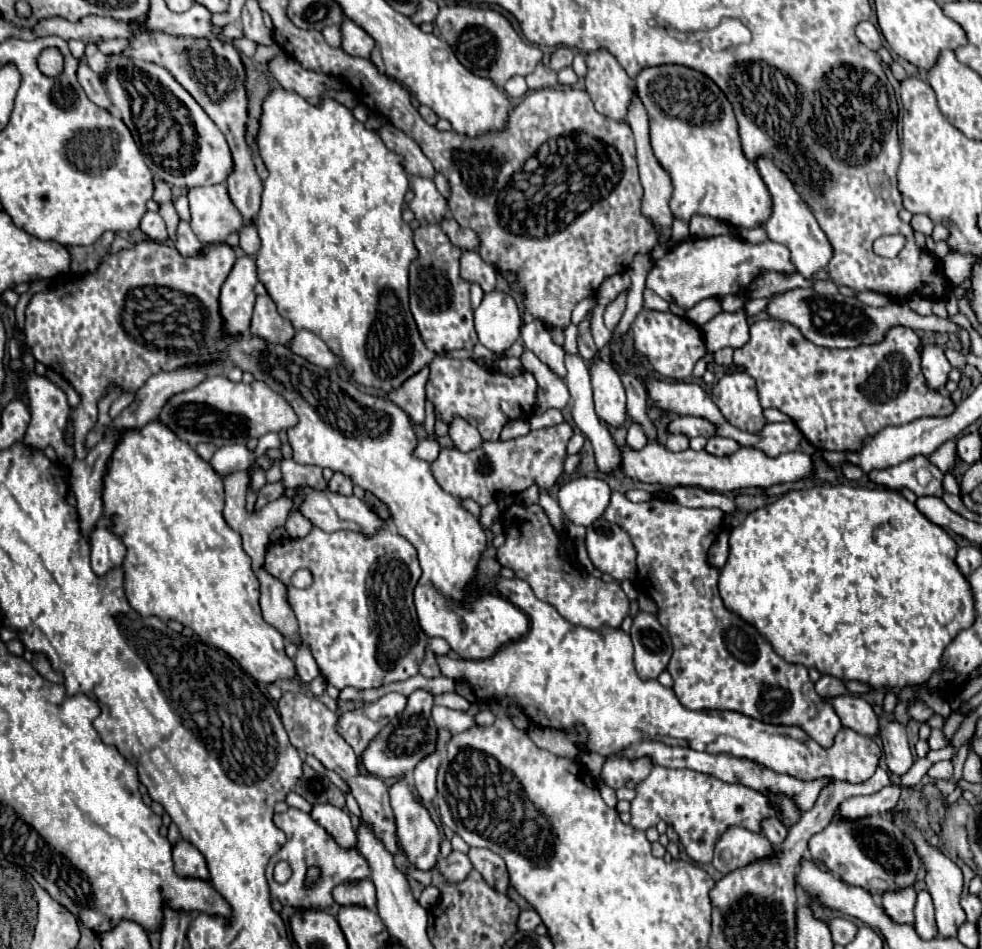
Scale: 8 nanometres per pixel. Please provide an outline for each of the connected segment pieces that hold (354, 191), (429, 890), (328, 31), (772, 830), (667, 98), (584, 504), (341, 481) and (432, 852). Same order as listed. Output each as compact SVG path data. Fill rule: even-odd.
M283 87L271 89L269 95L265 97L265 101L261 103L261 121L259 121L259 133L257 133L257 147L259 147L259 155L265 163L265 167L269 171L269 177L263 183L261 211L259 211L259 217L255 221L259 239L261 239L261 249L255 257L259 281L265 285L267 293L275 301L277 311L281 313L281 317L289 319L291 325L297 331L307 329L307 331L315 333L331 349L335 349L343 355L343 359L345 359L343 365L345 365L347 371L353 373L357 383L367 385L367 387L379 387L379 389L389 393L391 389L399 387L407 377L415 375L425 363L429 363L435 357L433 351L429 351L423 345L423 341L419 337L419 331L417 331L417 325L415 325L415 321L411 317L411 311L409 311L409 291L407 291L409 281L407 281L407 275L409 275L409 263L417 257L417 249L413 245L413 229L401 217L401 213L403 213L403 195L409 187L405 167L401 165L401 157L397 157L397 153L393 153L385 147L379 133L365 129L365 125L353 117L351 109L337 103L335 99L323 95L321 103L313 105L313 103L305 101L299 93L287 91Z
M425 887L421 897L419 897L419 903L425 907L425 909L431 909L439 899L439 889L437 887Z
M337 25L325 27L325 29L323 29L323 37L325 37L325 41L327 41L329 45L341 47L341 27L337 27Z
M777 817L765 819L761 825L763 825L765 837L769 837L769 841L773 841L773 845L779 845L781 841L785 841L785 837L789 833L789 829L785 829L785 825L781 825L781 819L777 819Z
M683 65L645 67L635 77L635 85L649 115L653 153L675 179L673 215L689 221L691 215L701 213L737 227L763 225L771 215L771 195L741 149L737 121L725 93L707 75Z
M577 477L561 487L559 505L565 517L575 525L591 525L595 519L603 517L611 497L611 487L603 479Z
M333 473L331 481L329 481L329 489L333 489L333 493L353 495L353 481L349 477L345 477L343 473Z
M401 777L401 781L395 781L389 787L389 797L391 797L391 807L393 807L393 813L395 813L395 821L397 821L397 837L399 837L401 849L405 851L409 863L417 865L423 871L429 871L439 857L441 835L439 835L437 825L433 823L429 811L421 805L409 777Z

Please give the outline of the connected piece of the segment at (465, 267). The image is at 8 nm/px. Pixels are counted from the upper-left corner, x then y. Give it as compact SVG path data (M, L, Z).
M463 251L461 277L465 277L465 281L469 283L477 283L483 289L483 293L495 291L497 271L489 263L485 263L477 251Z

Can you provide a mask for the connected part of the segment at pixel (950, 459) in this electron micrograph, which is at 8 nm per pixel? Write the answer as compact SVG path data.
M945 441L945 445L937 447L929 457L927 457L941 473L947 473L955 467L957 461L957 441Z

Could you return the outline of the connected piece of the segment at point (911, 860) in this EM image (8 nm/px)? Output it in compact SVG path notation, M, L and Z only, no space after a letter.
M879 815L853 823L833 819L829 827L809 839L809 851L813 859L825 863L827 869L839 875L845 883L861 887L875 897L893 889L903 889L905 885L915 885L917 873L923 867L921 857L917 857L917 849L907 833L893 825L891 819L883 819Z

